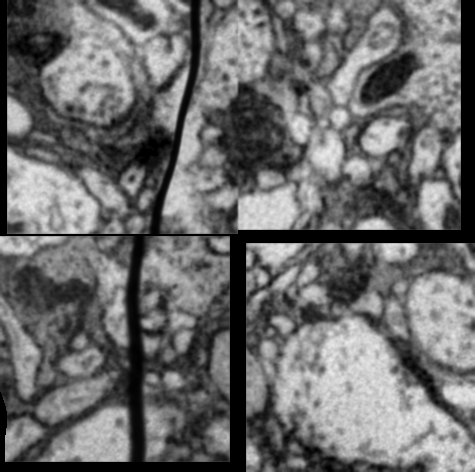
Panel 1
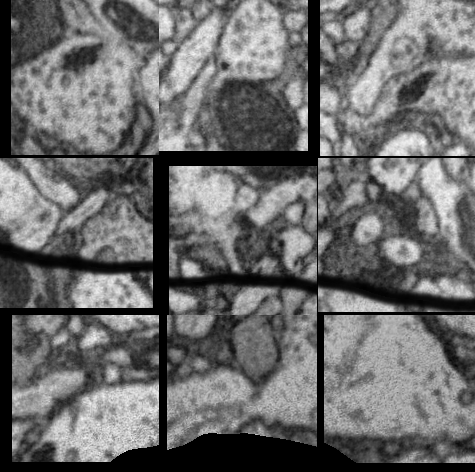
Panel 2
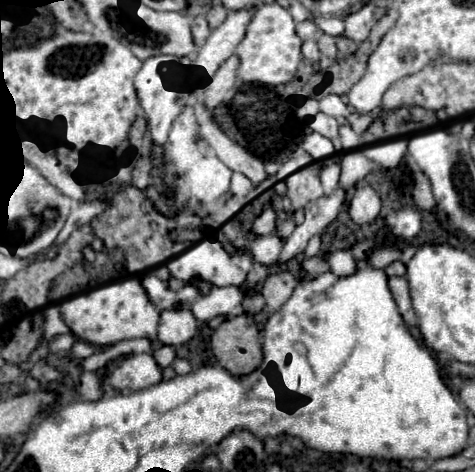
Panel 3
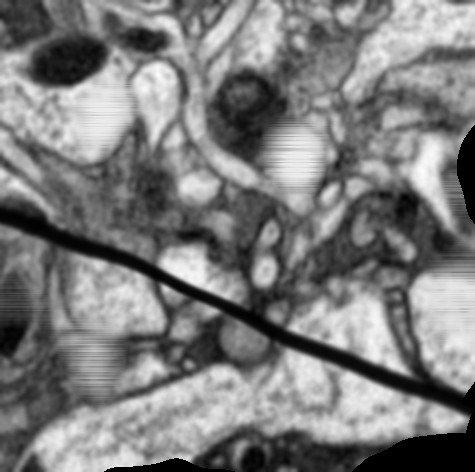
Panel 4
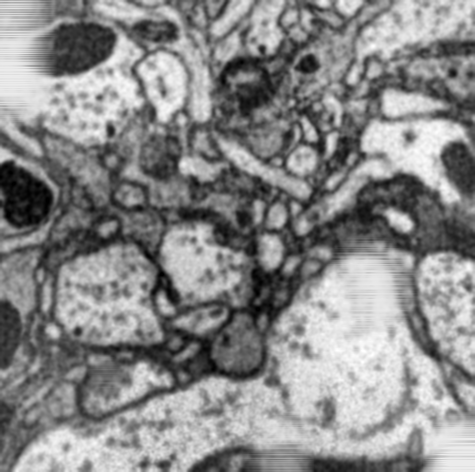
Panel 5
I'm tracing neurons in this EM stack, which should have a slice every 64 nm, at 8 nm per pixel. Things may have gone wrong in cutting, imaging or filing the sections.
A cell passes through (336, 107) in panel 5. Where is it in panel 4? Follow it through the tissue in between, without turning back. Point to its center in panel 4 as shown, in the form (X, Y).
(338, 128)

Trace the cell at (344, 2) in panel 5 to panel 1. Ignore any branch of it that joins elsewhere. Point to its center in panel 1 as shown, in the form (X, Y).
(338, 22)

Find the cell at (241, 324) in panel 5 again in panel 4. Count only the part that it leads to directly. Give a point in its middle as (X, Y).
(245, 336)

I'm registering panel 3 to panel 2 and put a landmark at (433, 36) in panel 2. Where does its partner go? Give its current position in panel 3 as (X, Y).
(437, 40)

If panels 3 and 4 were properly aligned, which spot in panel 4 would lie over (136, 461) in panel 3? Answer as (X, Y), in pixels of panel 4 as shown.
(144, 460)

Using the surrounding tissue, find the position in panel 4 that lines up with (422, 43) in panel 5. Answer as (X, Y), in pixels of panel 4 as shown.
(419, 51)

